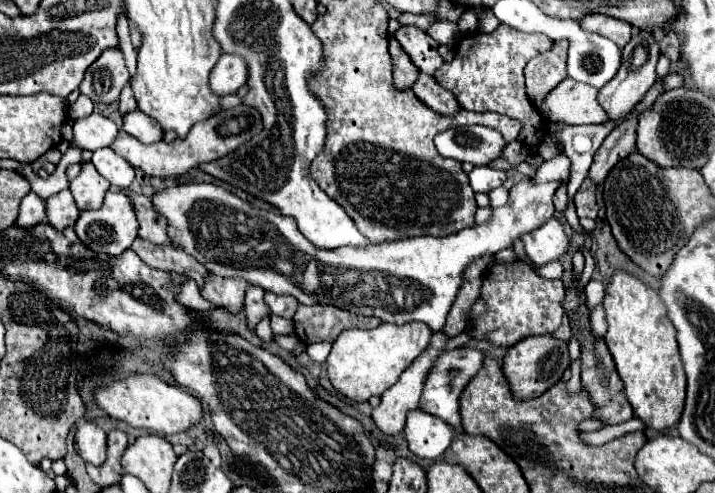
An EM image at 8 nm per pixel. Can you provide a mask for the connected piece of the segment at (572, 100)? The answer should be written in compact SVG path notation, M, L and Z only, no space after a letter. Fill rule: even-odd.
M565 78L551 90L541 112L545 112L549 120L559 120L563 124L603 124L609 120L609 114L597 102L597 94L599 88Z

